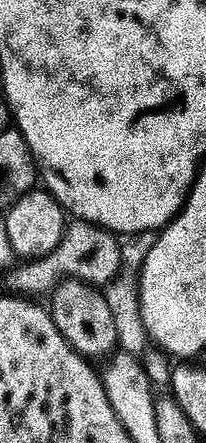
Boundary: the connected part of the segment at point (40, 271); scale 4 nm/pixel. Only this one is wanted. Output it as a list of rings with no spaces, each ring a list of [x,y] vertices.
[[[74,221],[67,226],[60,245],[56,245],[54,251],[31,262],[27,267],[30,267],[27,271],[19,273],[18,283],[22,287],[31,287],[34,291],[49,292],[55,286],[56,280],[61,281],[67,277],[80,279],[85,283],[106,285],[122,268],[122,243],[113,231],[98,227],[95,223]]]

